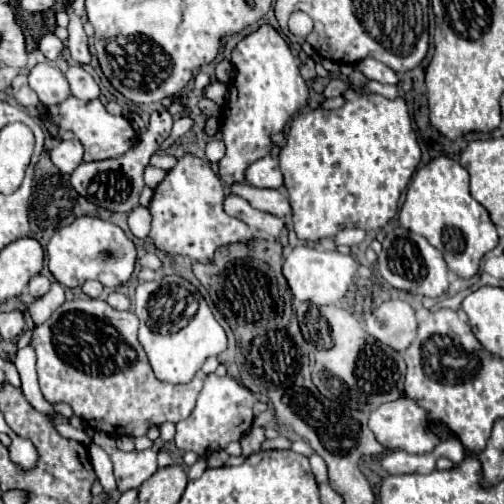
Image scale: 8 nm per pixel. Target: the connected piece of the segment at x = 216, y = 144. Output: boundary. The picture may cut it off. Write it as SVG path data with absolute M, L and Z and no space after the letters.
M211 140L205 148L205 154L207 154L209 162L219 162L225 156L225 142L223 140Z

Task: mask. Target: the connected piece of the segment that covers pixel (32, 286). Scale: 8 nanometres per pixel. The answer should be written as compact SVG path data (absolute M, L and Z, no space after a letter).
M43 274L33 276L33 278L29 280L29 286L27 286L27 290L29 290L29 294L31 294L33 298L41 298L43 294L49 292L49 288L51 288L51 282L49 282L49 278L45 278Z

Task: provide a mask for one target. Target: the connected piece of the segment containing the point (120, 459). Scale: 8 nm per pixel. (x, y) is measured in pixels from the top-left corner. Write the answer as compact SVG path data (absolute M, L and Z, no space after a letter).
M95 432L93 444L101 446L115 468L115 480L119 492L125 492L129 488L139 488L147 478L151 478L157 472L157 454L153 450L133 450L123 452L115 446L113 438L109 434Z

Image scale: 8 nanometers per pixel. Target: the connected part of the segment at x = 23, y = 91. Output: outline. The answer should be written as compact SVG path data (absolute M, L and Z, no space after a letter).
M17 74L13 78L13 96L25 108L35 108L39 104L37 94L27 84L27 74Z

